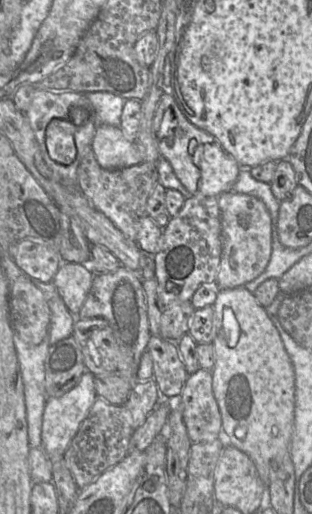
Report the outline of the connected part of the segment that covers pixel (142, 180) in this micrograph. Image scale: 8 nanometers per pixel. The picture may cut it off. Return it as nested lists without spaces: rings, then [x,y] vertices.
[[[89,150],[78,166],[77,178],[81,191],[93,206],[109,218],[127,239],[136,242],[138,223],[147,216],[147,200],[158,183],[156,163],[142,162],[122,169],[106,170],[98,164],[93,150]]]

